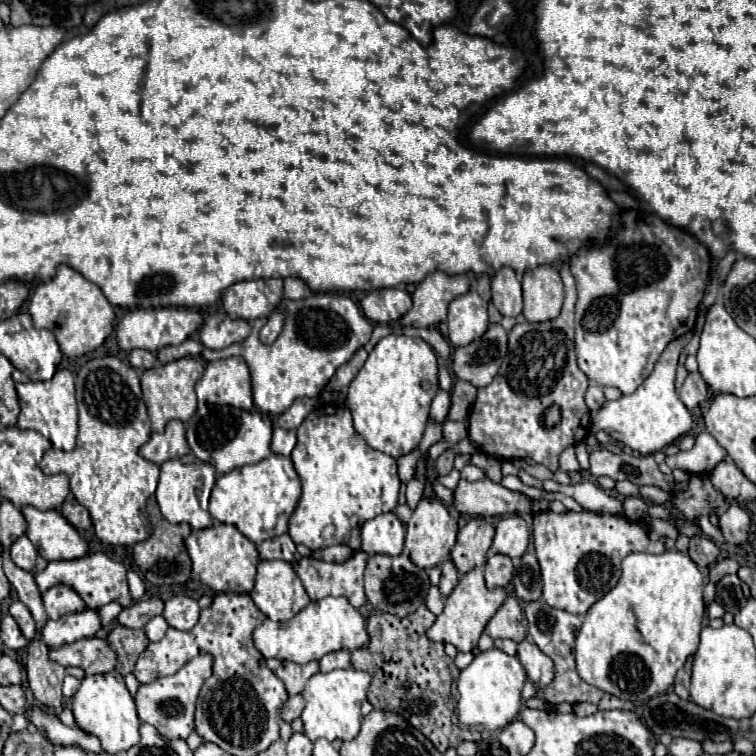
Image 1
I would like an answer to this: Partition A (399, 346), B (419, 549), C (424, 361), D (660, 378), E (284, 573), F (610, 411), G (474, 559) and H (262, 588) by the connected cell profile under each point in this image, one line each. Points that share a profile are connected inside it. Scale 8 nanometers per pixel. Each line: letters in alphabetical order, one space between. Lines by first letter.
A C
B
D F
E H
G

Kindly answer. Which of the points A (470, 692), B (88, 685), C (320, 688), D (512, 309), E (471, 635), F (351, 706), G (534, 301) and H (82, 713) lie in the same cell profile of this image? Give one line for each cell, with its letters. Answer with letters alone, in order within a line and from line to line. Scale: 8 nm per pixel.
A
B H
C F
D
E
G

